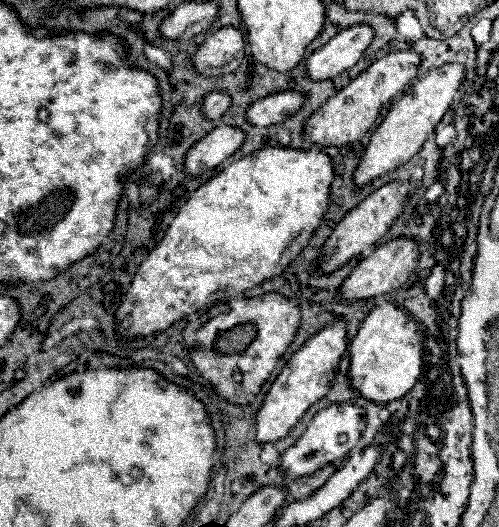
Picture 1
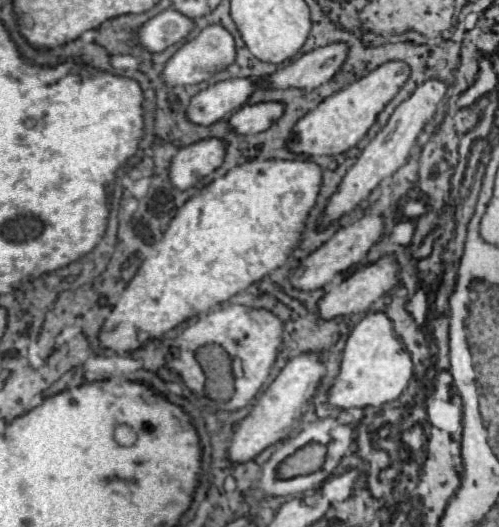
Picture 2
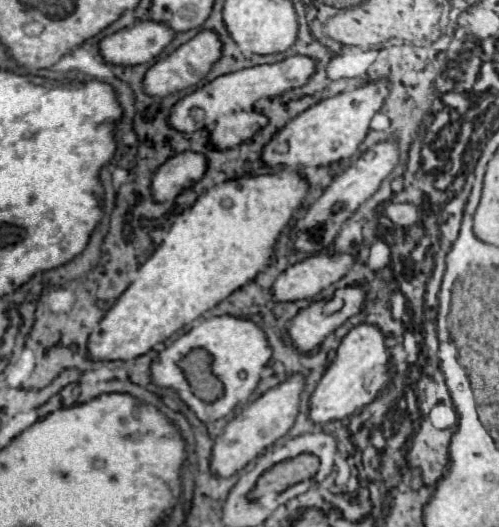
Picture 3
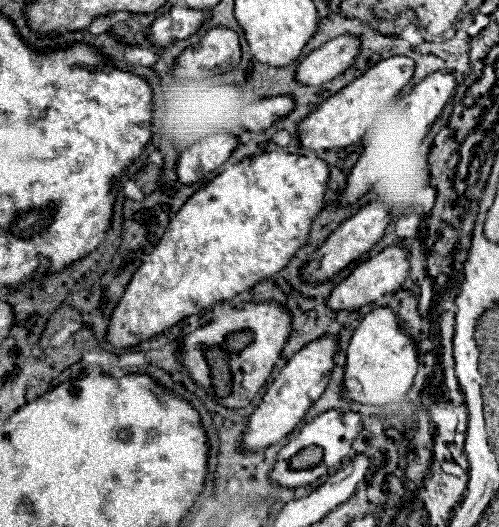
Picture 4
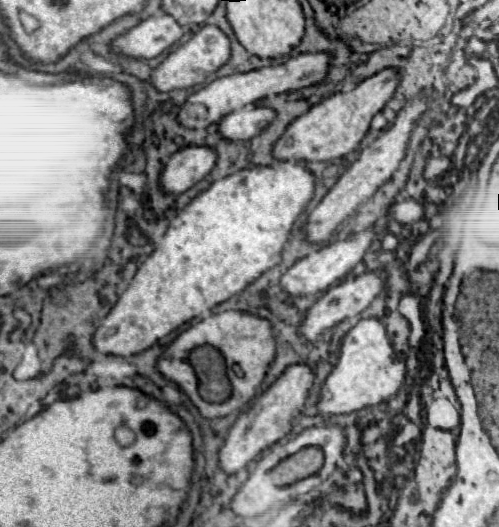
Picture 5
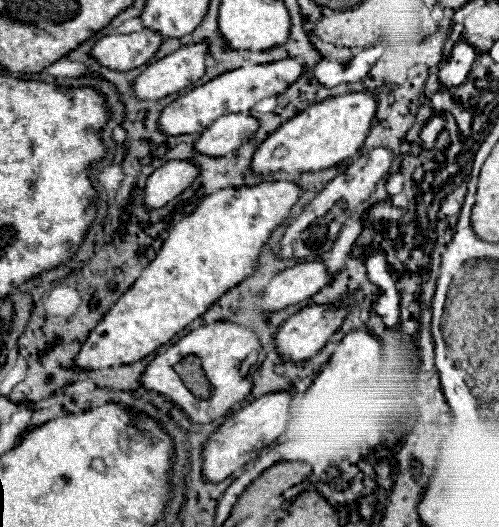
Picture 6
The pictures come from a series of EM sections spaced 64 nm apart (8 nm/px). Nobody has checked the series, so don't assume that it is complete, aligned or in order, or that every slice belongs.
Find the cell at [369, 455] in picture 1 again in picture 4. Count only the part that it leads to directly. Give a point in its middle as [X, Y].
[298, 516]

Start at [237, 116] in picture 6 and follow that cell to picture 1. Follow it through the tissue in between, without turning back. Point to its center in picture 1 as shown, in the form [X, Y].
[281, 106]

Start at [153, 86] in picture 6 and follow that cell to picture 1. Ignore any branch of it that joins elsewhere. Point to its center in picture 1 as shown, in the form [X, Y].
[223, 51]

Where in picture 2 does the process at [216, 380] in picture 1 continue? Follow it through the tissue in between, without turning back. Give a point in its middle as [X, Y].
[254, 336]

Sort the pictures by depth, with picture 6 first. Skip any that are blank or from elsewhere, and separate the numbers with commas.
6, 3, 5, 2, 4, 1

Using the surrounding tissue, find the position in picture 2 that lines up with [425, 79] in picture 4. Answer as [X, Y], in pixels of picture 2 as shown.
[425, 79]

